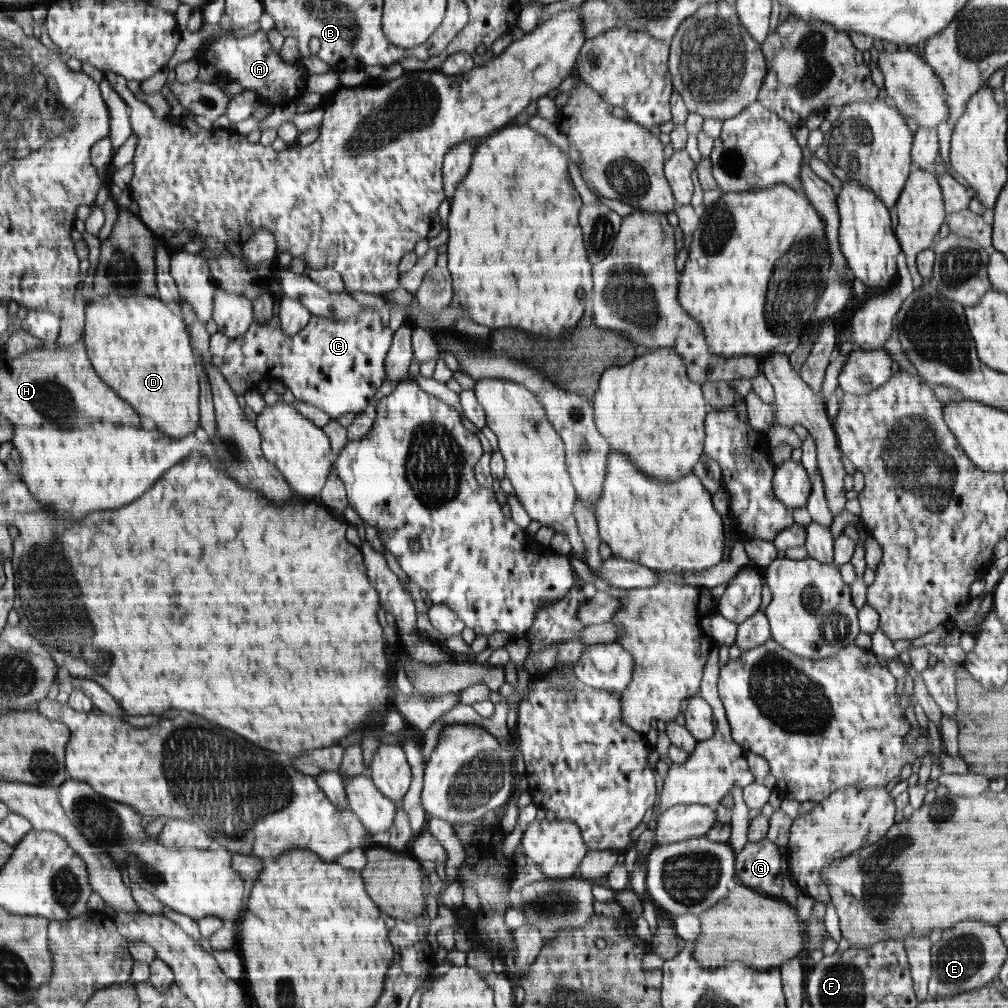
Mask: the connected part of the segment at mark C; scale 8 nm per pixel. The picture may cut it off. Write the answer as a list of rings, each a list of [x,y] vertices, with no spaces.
[[[370,308],[362,309],[358,316],[352,315],[340,320],[313,314],[307,326],[294,336],[288,336],[281,328],[280,317],[273,316],[265,325],[254,320],[250,328],[236,338],[220,332],[213,334],[212,364],[220,369],[220,374],[227,380],[232,392],[236,392],[236,396],[258,390],[259,383],[264,380],[277,380],[290,388],[298,401],[310,403],[336,420],[350,412],[369,412],[367,409],[371,408],[370,402],[386,382],[386,358],[395,342],[395,332],[396,328],[392,328],[388,320],[381,320],[378,312]]]

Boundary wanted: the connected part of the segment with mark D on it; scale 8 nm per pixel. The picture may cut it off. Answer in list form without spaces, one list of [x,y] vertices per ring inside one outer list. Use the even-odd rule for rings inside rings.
[[[117,294],[102,295],[100,300],[89,302],[85,307],[85,325],[83,339],[87,355],[96,373],[106,384],[112,384],[128,404],[136,408],[138,415],[148,425],[173,439],[182,439],[200,427],[200,410],[198,410],[198,366],[190,346],[191,336],[186,332],[184,322],[170,312],[170,308],[158,296]]]

